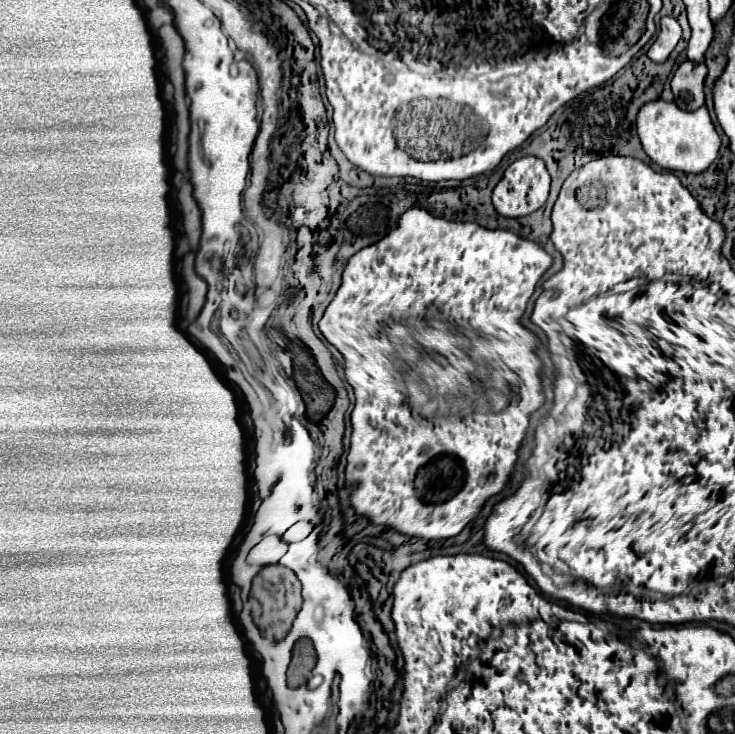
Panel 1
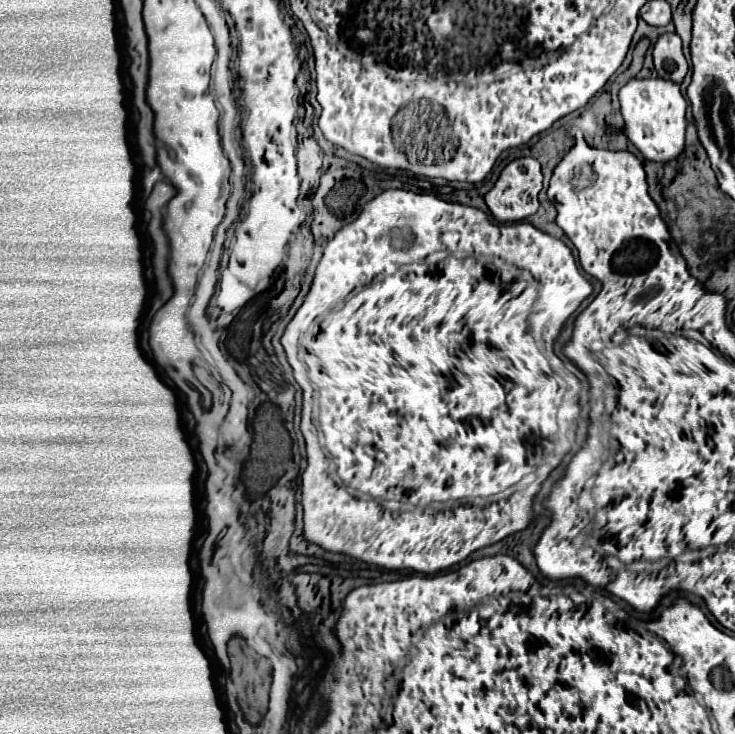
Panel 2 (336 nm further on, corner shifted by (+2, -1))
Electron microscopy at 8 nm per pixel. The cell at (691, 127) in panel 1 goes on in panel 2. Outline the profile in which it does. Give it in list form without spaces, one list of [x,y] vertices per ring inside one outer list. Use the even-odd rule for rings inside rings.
[[[631,79],[619,91],[620,111],[629,141],[649,161],[669,163],[685,149],[685,109],[687,101],[673,81],[665,79]]]

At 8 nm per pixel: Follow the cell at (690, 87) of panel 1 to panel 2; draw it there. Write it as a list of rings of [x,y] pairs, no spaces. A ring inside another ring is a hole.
[[[661,35],[653,49],[653,61],[659,77],[675,83],[681,83],[689,69],[679,35]]]

